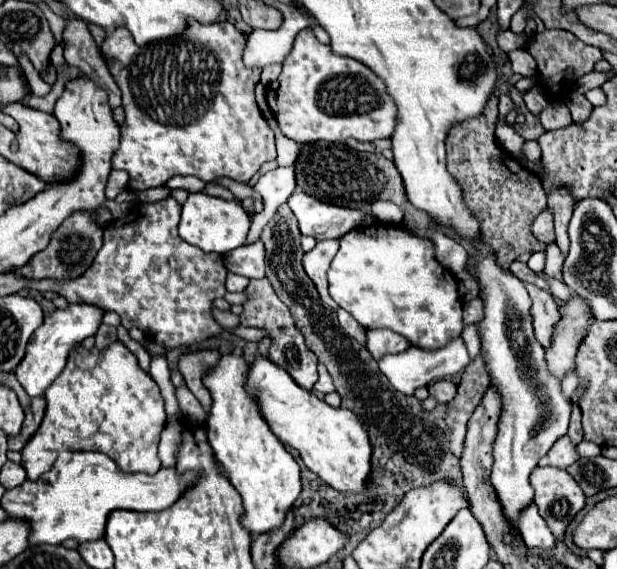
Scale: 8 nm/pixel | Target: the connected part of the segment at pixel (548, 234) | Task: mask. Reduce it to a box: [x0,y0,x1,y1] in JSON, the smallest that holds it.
[531,208,555,244]

